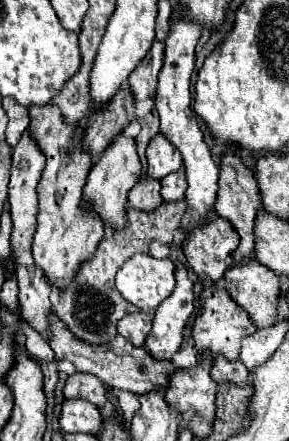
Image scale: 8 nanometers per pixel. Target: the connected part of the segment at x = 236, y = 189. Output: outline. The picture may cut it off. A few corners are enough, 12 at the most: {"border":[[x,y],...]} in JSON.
{"border":[[233,152],[219,164],[215,212],[241,236],[233,262],[253,256],[261,194]]}

